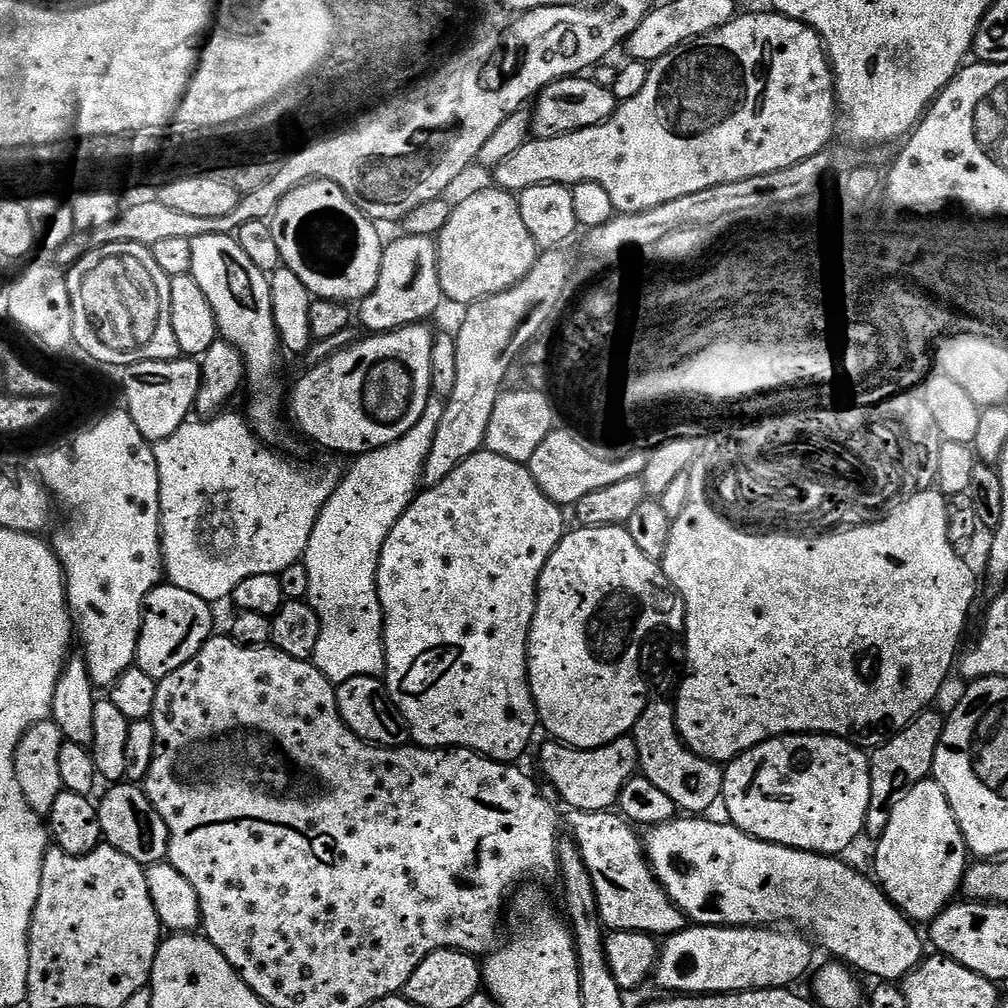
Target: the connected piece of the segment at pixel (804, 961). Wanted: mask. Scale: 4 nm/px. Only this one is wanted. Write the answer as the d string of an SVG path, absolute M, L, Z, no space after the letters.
M689 926L663 941L660 958L656 962L654 984L656 980L657 986L665 988L668 994L723 994L792 988L795 980L802 979L812 964L811 947L813 945L807 935L776 926Z

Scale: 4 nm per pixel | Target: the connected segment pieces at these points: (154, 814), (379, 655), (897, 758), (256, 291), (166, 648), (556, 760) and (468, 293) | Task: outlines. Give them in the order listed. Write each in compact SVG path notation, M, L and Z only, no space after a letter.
M116 782L109 788L112 789L101 800L98 800L98 822L102 826L103 843L109 844L114 850L122 850L122 854L127 854L130 858L134 858L134 862L145 866L165 863L170 846L170 830L166 822L162 822L162 814L154 810L143 787L136 782Z
M443 399L429 400L414 430L402 434L398 442L390 442L390 446L382 446L378 450L355 457L351 461L352 469L345 476L339 477L336 489L330 494L314 522L314 530L310 534L310 542L302 561L309 574L306 599L320 619L318 646L314 650L311 663L316 665L316 669L333 686L350 682L350 678L380 676L384 671L384 611L376 589L376 571L380 565L382 546L390 530L394 530L398 518L402 518L404 511L412 505L421 491L424 467L430 448L434 446L434 434L438 434L445 407Z
M925 710L894 736L889 736L870 756L870 806L866 810L864 832L879 838L890 826L890 814L894 806L918 782L929 779L934 766L934 754L942 738L945 717L933 710Z
M202 234L190 240L190 266L190 275L194 282L198 282L202 294L206 294L214 310L219 335L244 355L246 384L249 389L252 387L252 405L246 411L252 431L269 445L279 445L279 440L284 436L284 424L286 428L282 415L282 401L286 392L276 385L278 337L270 302L269 277L258 270L254 262L250 262L232 234Z
M170 582L157 584L156 589L144 599L144 621L140 623L140 637L138 638L138 650L136 651L135 667L146 670L150 678L159 682L166 678L166 674L174 674L178 666L186 666L202 650L204 643L212 639L212 608L209 601L198 598L198 594L190 594L190 590L182 590Z
M631 735L620 736L601 748L569 748L548 742L540 752L540 768L552 788L576 812L606 812L619 801L622 786L637 775L638 750Z
M489 186L473 196L457 203L450 214L450 222L440 231L438 237L438 259L440 262L440 285L444 291L445 301L453 300L456 304L467 306L484 300L499 292L506 292L520 280L524 280L536 265L538 249L534 238L530 238L530 230L526 230L526 222L522 222L522 214L517 197L502 188Z

